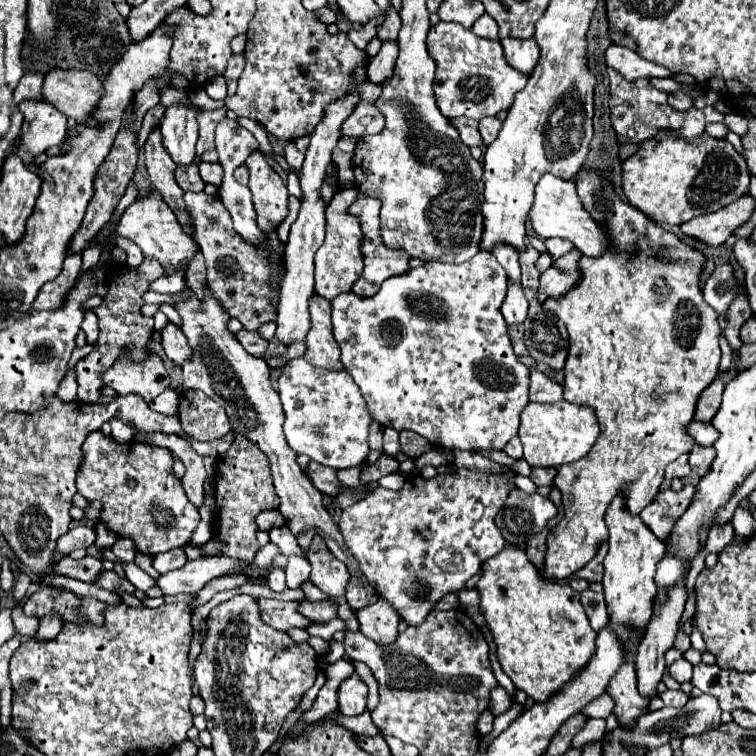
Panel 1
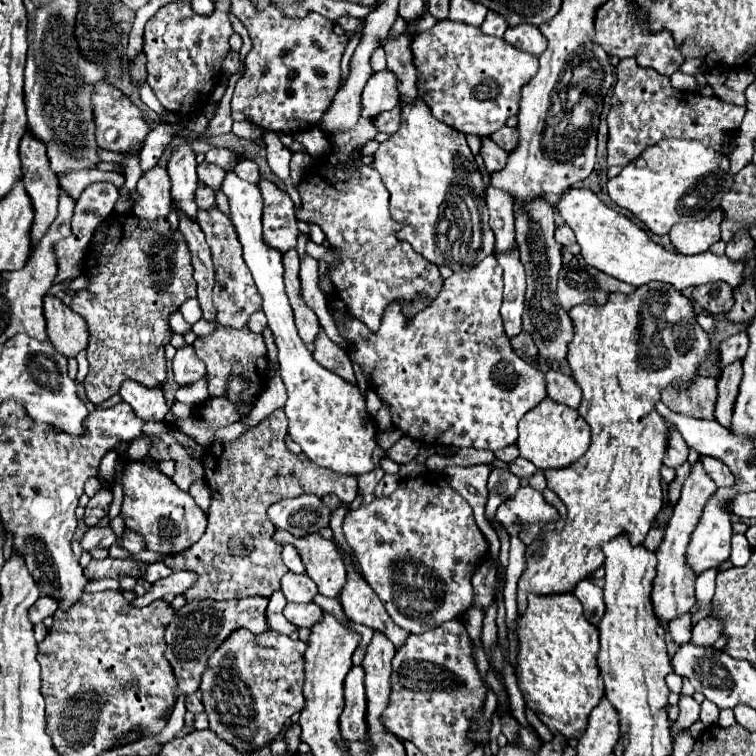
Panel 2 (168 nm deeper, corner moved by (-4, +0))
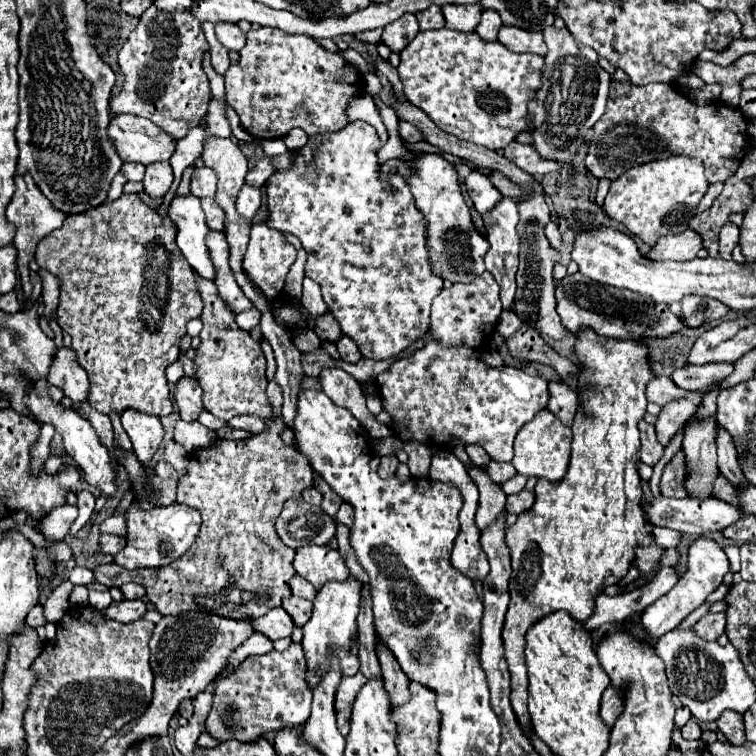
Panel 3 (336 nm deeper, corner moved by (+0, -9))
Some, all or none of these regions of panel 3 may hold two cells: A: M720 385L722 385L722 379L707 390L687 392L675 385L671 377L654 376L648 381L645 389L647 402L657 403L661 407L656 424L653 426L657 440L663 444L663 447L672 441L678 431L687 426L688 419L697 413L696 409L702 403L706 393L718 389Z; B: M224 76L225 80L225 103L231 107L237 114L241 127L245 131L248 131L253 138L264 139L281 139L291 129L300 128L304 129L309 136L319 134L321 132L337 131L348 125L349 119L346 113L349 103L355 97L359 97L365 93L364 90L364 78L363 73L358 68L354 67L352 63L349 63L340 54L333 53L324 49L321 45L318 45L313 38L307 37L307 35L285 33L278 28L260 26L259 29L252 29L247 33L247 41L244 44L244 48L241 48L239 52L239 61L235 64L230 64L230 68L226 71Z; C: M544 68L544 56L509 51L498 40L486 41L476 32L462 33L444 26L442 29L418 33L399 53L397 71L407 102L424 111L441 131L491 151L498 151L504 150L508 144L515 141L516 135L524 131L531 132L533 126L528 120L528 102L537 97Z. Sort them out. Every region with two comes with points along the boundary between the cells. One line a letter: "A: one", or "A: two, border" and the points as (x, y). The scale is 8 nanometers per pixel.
A: two, border (687, 393), (668, 402), (661, 408)
B: one
C: one

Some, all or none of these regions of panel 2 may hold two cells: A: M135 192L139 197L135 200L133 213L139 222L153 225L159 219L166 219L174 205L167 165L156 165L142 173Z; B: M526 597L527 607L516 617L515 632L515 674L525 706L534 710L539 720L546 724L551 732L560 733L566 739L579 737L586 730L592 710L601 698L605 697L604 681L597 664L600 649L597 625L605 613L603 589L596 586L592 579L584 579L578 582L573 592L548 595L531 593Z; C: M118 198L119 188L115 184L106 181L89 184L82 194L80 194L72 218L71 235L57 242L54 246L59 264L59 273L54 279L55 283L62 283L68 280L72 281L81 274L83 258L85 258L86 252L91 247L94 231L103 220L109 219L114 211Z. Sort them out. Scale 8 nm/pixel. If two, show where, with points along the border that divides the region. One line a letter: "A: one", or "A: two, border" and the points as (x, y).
A: one
B: two, border (573, 592), (582, 606), (584, 616), (596, 625)
C: one

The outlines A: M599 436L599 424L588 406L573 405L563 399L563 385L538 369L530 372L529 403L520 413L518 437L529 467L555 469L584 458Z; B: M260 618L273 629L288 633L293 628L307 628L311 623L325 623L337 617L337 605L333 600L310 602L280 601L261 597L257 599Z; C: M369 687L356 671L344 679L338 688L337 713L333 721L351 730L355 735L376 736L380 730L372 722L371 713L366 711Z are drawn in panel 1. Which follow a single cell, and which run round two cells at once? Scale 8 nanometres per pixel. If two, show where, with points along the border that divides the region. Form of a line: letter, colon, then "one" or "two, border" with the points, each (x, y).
A: two, border (563, 399), (555, 402), (529, 401)
B: two, border (299, 601), (296, 610), (311, 622)
C: two, border (365, 710), (351, 716), (337, 713)

